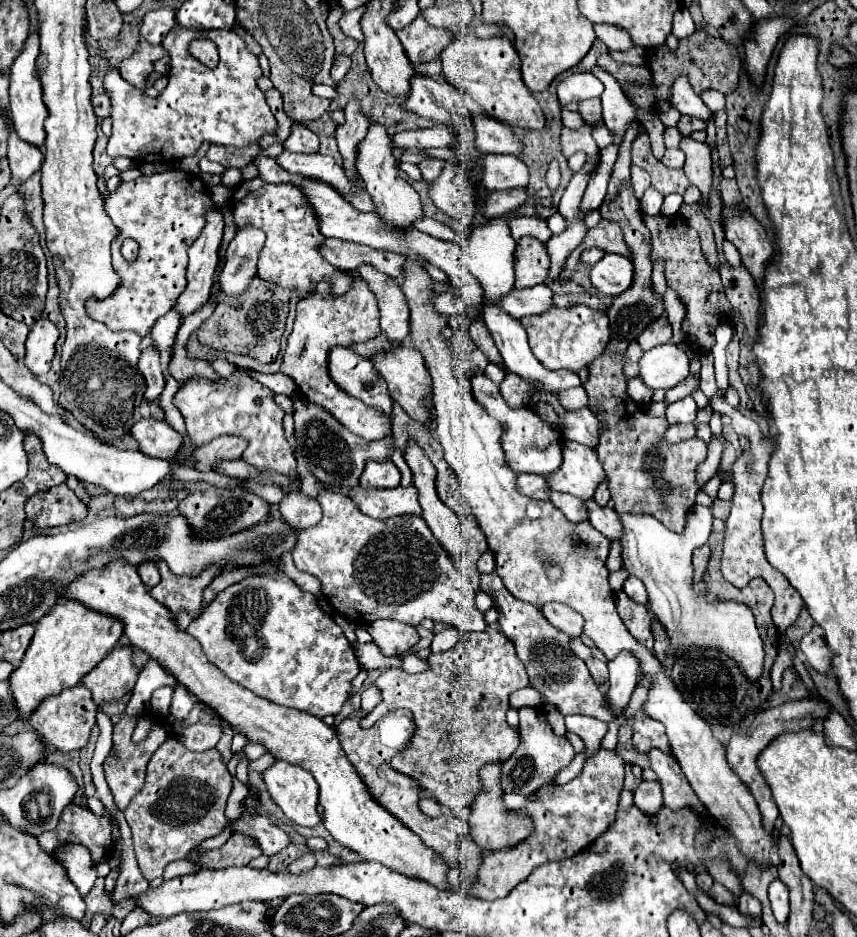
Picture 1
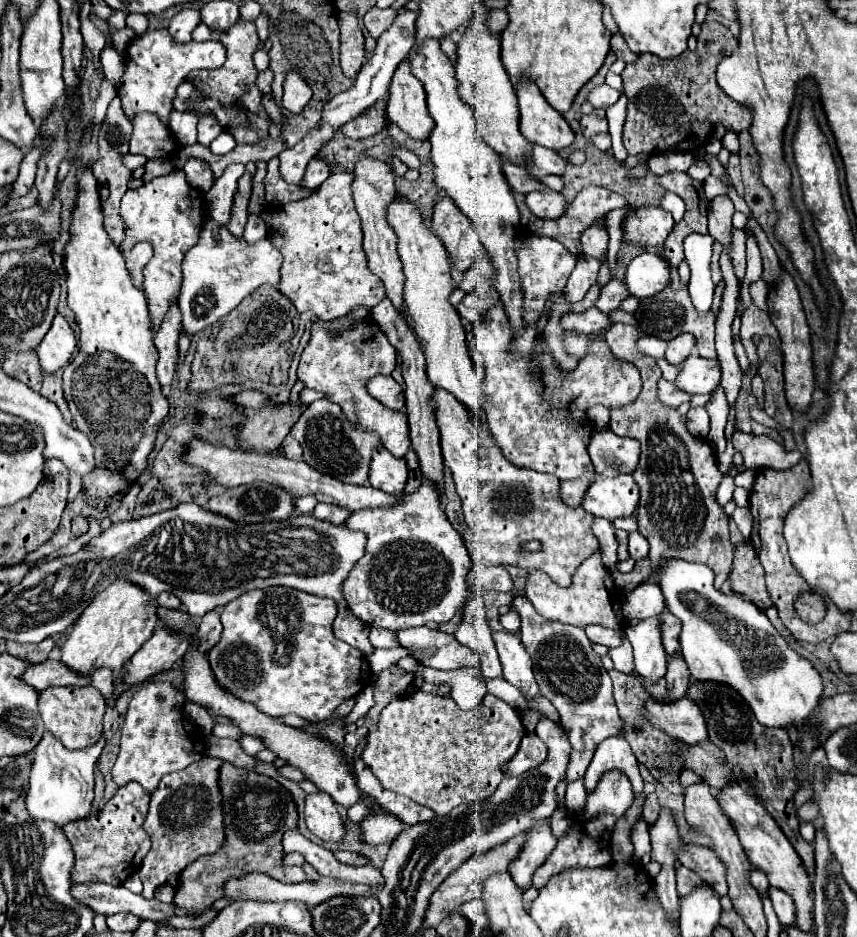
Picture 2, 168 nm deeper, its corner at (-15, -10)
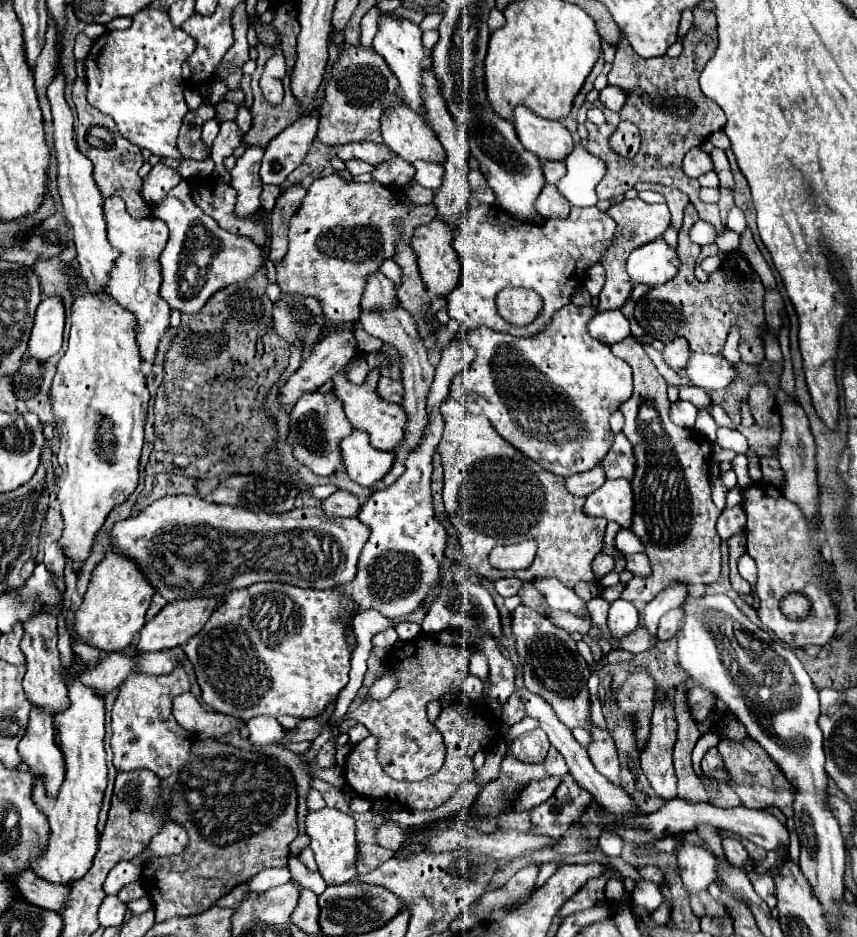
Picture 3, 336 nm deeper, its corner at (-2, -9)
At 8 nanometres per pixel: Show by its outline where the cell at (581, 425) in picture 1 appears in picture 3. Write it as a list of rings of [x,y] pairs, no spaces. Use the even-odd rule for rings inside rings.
[[[624,434],[616,436],[614,448],[608,452],[608,458],[600,466],[606,470],[608,478],[626,478],[626,480],[630,480],[634,476],[634,470],[636,470],[634,448],[626,440]]]

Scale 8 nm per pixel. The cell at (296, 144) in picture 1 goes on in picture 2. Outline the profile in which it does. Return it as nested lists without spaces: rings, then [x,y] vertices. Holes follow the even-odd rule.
[[[313,157],[307,165],[307,171],[305,171],[305,179],[303,179],[303,187],[311,187],[311,189],[317,189],[325,179],[329,177],[329,167],[323,159],[317,159]]]

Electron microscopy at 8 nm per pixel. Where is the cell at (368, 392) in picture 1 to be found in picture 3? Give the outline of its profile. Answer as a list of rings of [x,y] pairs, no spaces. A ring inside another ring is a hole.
[[[380,376],[380,380],[378,380],[378,394],[380,394],[384,400],[388,400],[388,402],[400,404],[400,402],[402,402],[402,394],[404,394],[402,380],[392,380],[392,378]]]

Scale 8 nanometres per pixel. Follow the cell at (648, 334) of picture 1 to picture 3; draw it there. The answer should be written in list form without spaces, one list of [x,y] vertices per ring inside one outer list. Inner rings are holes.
[[[684,338],[672,340],[670,344],[666,344],[662,356],[664,356],[666,364],[668,364],[672,370],[684,370],[686,364],[688,364],[688,358],[690,358],[688,342],[686,342]]]

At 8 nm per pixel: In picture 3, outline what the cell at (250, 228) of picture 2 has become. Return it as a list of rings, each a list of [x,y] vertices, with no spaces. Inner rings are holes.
[[[248,146],[246,152],[238,158],[234,170],[230,172],[230,184],[238,192],[236,204],[238,216],[248,216],[260,208],[258,196],[262,192],[262,182],[258,176],[258,168],[262,154],[264,154],[262,146]]]

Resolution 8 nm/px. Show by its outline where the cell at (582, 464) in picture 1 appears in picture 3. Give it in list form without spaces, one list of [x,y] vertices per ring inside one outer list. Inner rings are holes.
[[[622,478],[606,480],[604,486],[588,496],[584,512],[588,516],[602,516],[606,520],[612,520],[622,528],[630,528],[634,516],[632,484]]]

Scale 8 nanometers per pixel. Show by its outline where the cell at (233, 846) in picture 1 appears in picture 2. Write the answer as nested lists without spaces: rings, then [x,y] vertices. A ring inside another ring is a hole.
[[[223,763],[221,769],[221,791],[225,799],[225,845],[213,855],[195,859],[181,873],[181,883],[175,889],[175,903],[181,909],[201,913],[215,899],[221,899],[219,885],[227,877],[239,877],[239,873],[267,873],[269,877],[283,883],[301,883],[307,879],[301,867],[283,867],[281,837],[287,829],[297,827],[297,809],[291,795],[273,779],[263,777],[255,771],[237,769],[231,763]]]

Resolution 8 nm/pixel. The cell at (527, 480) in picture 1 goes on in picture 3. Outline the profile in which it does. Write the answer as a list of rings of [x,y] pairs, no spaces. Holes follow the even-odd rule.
[[[600,466],[592,468],[588,472],[580,472],[580,474],[566,478],[568,492],[576,494],[576,496],[588,496],[590,492],[594,492],[594,488],[600,488],[604,482],[606,482],[606,474]]]

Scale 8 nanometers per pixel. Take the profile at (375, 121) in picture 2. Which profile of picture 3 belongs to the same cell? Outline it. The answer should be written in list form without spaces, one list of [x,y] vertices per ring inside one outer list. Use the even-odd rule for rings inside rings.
[[[342,44],[340,56],[332,64],[332,78],[324,86],[324,100],[320,106],[320,124],[318,138],[328,146],[340,146],[348,142],[382,142],[380,136],[380,116],[392,108],[402,104],[398,96],[398,78],[388,68],[386,60],[378,56],[372,48]],[[328,138],[328,140],[324,140]]]

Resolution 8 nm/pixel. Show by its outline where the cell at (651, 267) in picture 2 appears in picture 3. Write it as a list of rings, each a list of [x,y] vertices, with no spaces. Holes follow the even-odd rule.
[[[664,238],[644,244],[642,248],[636,248],[626,262],[626,270],[630,272],[634,286],[664,284],[678,274],[678,268],[680,268],[678,252],[676,248],[668,246]]]

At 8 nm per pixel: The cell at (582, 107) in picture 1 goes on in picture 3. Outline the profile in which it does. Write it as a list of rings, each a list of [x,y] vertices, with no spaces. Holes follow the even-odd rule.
[[[696,8],[694,10],[694,26],[690,32],[682,38],[684,50],[678,58],[640,58],[632,46],[626,42],[624,32],[620,32],[620,40],[616,44],[616,58],[612,62],[612,70],[608,74],[608,82],[622,88],[628,96],[626,106],[620,110],[620,118],[636,124],[642,134],[642,146],[634,158],[620,158],[610,150],[608,134],[614,132],[614,126],[602,124],[596,126],[592,122],[586,122],[588,128],[588,152],[598,156],[606,164],[606,176],[598,184],[596,192],[600,200],[626,194],[630,188],[634,188],[636,182],[654,182],[664,184],[670,188],[678,188],[690,196],[690,202],[696,206],[702,220],[708,220],[716,226],[716,232],[722,234],[724,228],[720,224],[720,212],[716,204],[704,204],[698,198],[700,184],[694,178],[688,178],[682,172],[682,158],[688,150],[702,146],[706,138],[712,132],[718,132],[724,128],[726,116],[722,108],[706,98],[698,86],[698,78],[706,62],[716,52],[716,14],[714,10]]]

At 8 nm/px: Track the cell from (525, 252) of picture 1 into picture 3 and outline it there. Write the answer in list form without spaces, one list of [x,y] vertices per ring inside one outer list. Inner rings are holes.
[[[494,204],[470,206],[466,220],[458,224],[454,237],[454,249],[462,264],[462,274],[458,286],[446,296],[448,314],[466,330],[488,326],[512,336],[534,336],[546,328],[554,312],[570,304],[574,290],[586,280],[586,270],[602,260],[604,252],[616,240],[614,236],[616,222],[608,212],[600,212],[596,206],[572,208],[568,220],[546,220],[544,224],[516,220]],[[582,262],[584,268],[580,268]],[[508,286],[530,288],[544,300],[542,312],[526,328],[514,328],[496,312],[494,298]]]

